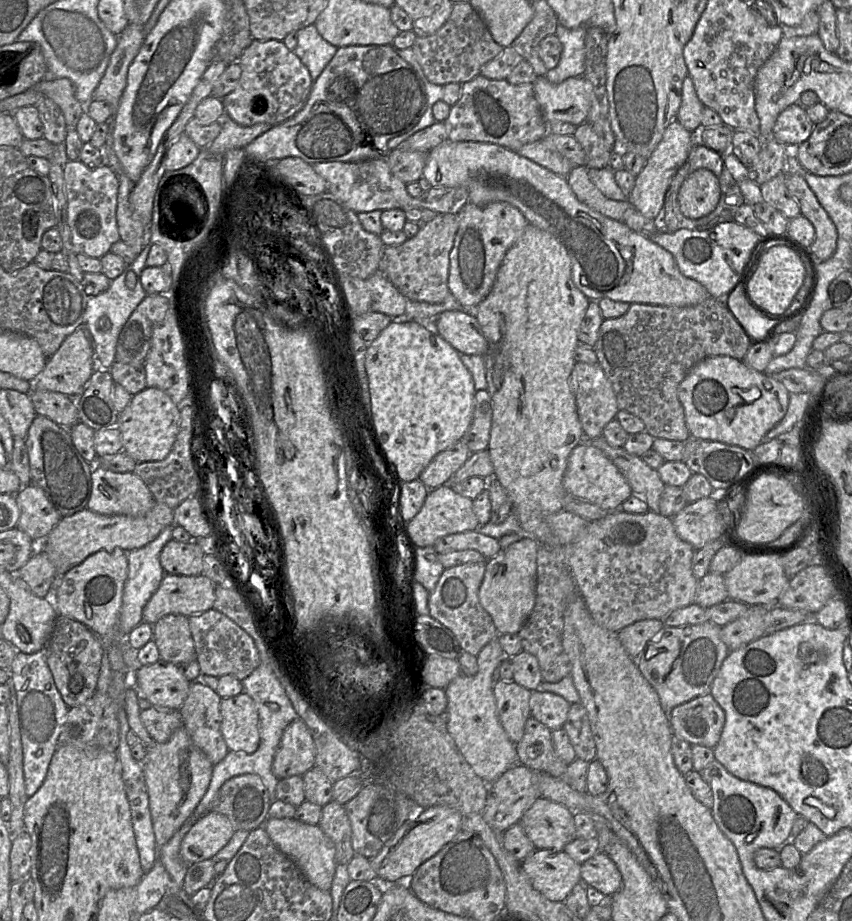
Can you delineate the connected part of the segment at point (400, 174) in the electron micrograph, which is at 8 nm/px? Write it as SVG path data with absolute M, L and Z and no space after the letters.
M394 149L390 151L387 161L392 174L409 184L418 182L422 177L428 153Z

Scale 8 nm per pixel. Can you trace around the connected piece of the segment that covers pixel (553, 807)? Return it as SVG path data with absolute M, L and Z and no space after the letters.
M539 797L523 814L519 824L536 849L563 851L564 847L577 838L574 812L564 805L545 797Z

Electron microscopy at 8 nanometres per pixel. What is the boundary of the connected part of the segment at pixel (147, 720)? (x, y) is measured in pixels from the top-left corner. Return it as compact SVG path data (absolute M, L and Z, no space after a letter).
M151 706L140 712L140 719L151 738L157 743L167 742L172 734L182 727L179 711L172 709Z

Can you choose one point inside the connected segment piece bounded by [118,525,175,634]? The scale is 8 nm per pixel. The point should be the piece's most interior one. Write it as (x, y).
(145, 573)

